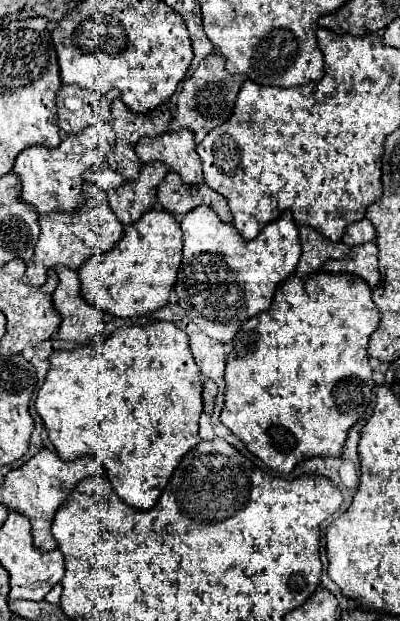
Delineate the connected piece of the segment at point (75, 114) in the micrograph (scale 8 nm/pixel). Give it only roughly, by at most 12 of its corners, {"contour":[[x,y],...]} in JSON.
{"contour":[[61,86],[57,126],[75,134],[111,118],[107,96]]}

